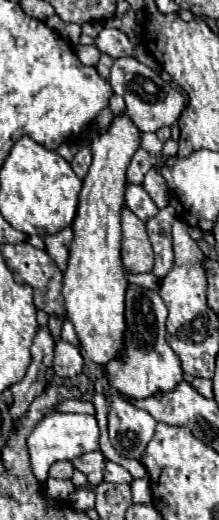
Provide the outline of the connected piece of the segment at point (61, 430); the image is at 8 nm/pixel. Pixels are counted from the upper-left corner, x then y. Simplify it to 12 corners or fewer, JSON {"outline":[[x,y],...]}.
{"outline":[[48,414],[28,436],[44,484],[56,460],[98,450],[90,414]]}

